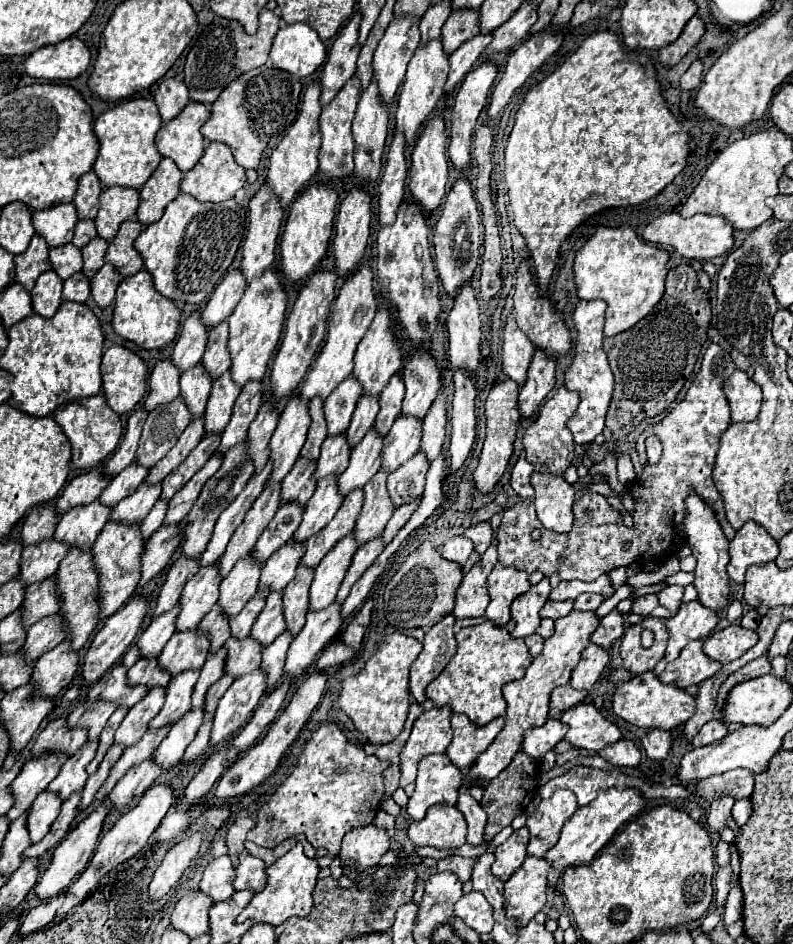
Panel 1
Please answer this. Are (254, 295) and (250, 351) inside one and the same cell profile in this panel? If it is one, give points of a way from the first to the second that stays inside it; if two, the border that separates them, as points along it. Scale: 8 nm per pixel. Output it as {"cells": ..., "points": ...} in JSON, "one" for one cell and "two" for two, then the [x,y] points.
{"cells":"one","points":[[259,337]]}

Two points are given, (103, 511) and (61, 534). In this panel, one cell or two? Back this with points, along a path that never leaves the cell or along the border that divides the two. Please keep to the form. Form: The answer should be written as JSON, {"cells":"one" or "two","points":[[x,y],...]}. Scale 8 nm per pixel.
{"cells":"one","points":[[91,508],[71,525],[61,533]]}

